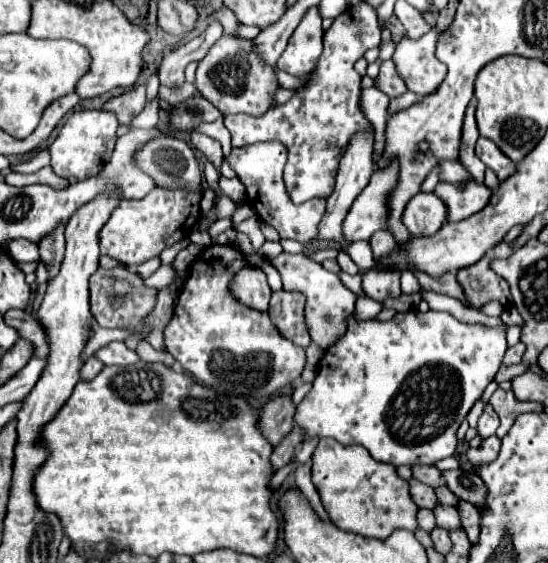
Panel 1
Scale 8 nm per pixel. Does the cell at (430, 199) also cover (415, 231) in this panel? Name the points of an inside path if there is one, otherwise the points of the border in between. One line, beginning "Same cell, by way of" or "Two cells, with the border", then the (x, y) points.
Same cell, by way of (412, 209), (410, 219)

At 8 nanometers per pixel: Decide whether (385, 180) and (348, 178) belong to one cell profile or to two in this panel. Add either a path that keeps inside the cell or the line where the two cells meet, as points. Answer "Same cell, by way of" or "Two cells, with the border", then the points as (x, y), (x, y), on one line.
Two cells, with the border (346, 243), (345, 239), (341, 236), (341, 224), (344, 222), (354, 199), (368, 186), (375, 172)

